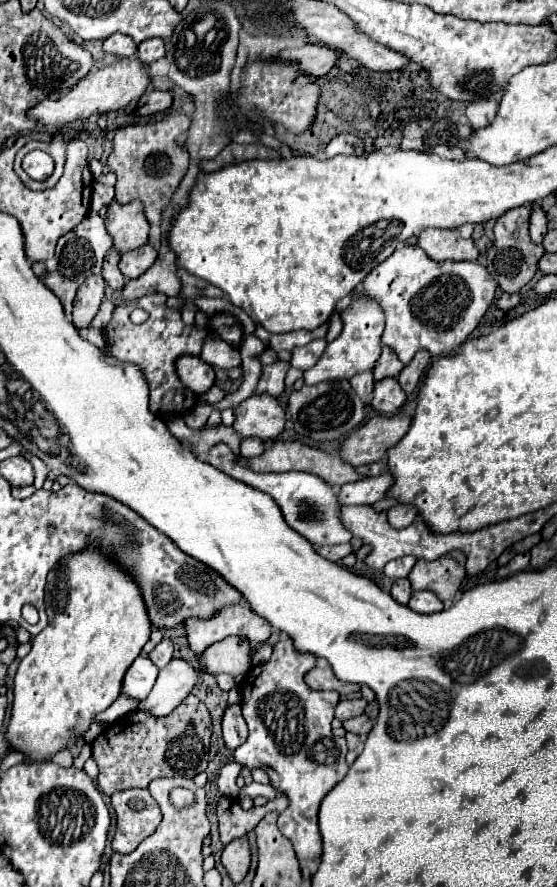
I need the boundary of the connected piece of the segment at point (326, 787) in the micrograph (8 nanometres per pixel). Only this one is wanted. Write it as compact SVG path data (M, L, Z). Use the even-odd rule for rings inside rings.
M291 639L275 645L267 663L251 669L241 681L243 717L249 727L249 737L233 755L235 761L249 769L263 769L271 777L271 785L289 799L289 807L279 815L281 833L293 843L301 861L321 855L321 833L317 811L323 797L347 775L345 737L335 737L331 731L333 711L341 695L335 691L309 689L303 675L315 667L311 653L295 653Z

